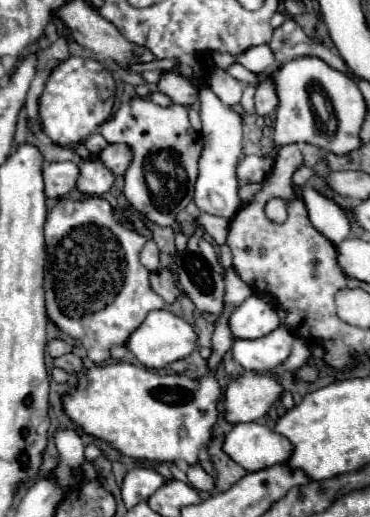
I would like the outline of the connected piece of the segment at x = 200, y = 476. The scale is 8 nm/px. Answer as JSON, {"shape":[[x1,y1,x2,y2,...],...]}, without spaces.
{"shape":[[190,467,186,473,188,473,190,483,192,483,198,491,212,491,212,489,214,489,214,479,212,479,202,467]]}

